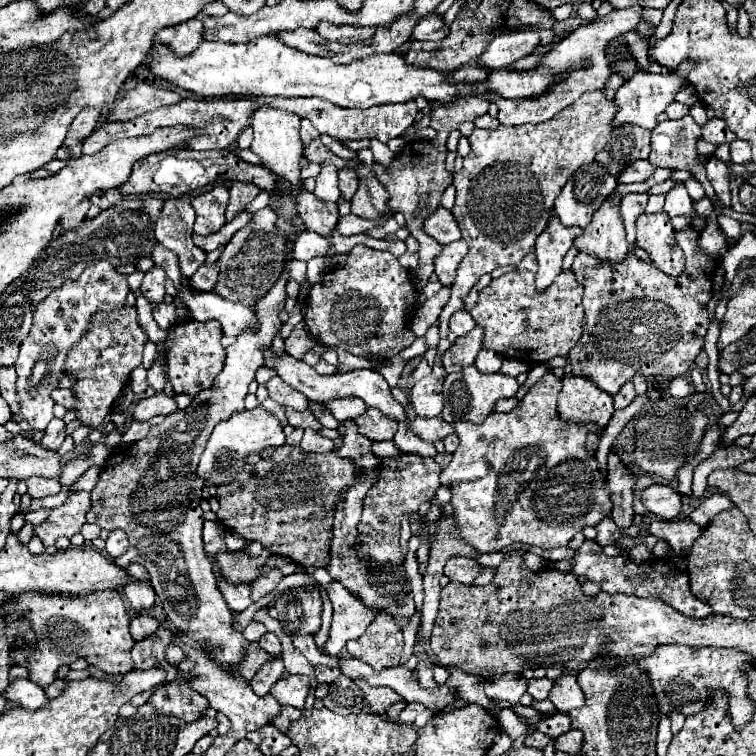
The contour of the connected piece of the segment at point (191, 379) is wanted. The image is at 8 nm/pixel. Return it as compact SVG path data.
M186 319L172 327L170 349L166 351L166 357L168 357L170 383L174 385L176 393L186 393L194 397L214 383L214 377L222 371L226 359L226 349L222 347L220 339L222 339L222 329L218 321L198 323L194 319Z

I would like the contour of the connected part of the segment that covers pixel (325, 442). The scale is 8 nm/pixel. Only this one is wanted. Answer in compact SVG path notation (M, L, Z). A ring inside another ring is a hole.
M306 429L300 447L302 447L306 453L328 453L328 451L334 449L334 441L328 439L328 437L322 437L322 435L316 433L314 429Z

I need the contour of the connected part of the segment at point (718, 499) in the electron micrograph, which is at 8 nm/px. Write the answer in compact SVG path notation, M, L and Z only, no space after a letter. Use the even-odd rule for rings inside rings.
M714 493L714 495L702 499L702 503L692 511L690 519L692 519L696 525L706 527L720 511L726 511L726 509L730 509L730 507L732 507L732 501L730 501L726 495Z

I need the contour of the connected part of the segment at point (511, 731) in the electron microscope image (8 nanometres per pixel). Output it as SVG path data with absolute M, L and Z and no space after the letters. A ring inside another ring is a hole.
M502 709L500 721L498 721L500 727L502 727L512 739L516 739L516 737L520 737L520 735L524 735L524 733L528 731L528 725L520 723L516 717L518 717L518 715L516 715L512 709Z

